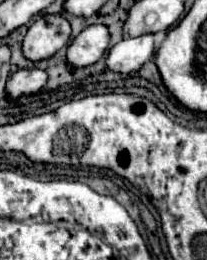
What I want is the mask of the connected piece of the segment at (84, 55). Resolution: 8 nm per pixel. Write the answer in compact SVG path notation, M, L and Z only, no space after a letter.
M90 25L86 27L68 47L68 63L72 67L94 65L106 53L110 43L110 33L106 25Z

